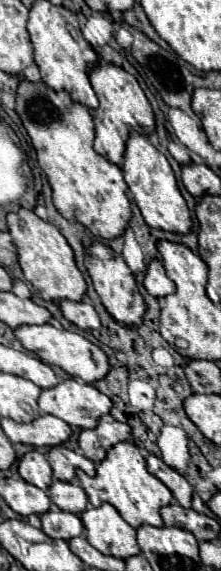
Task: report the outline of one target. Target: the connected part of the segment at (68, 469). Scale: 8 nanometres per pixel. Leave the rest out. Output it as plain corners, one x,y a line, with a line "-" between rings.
63,445
53,447
47,453
47,461
49,461
51,469
53,469
53,477
59,479
59,481
73,481
77,469
85,471
91,477
95,475
95,463
93,461
89,461
81,453
71,451
71,449
63,447

